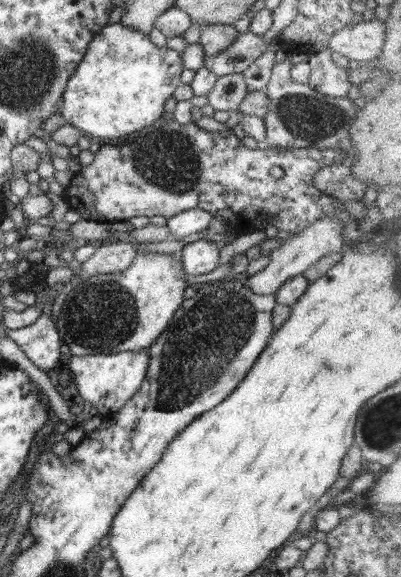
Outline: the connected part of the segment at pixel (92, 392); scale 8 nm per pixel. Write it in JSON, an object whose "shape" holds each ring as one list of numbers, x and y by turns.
{"shape":[[146,350,116,354,76,356,66,354,64,364,72,373,77,390,84,400,93,404,98,414,109,415,122,408,140,390,150,357]]}

